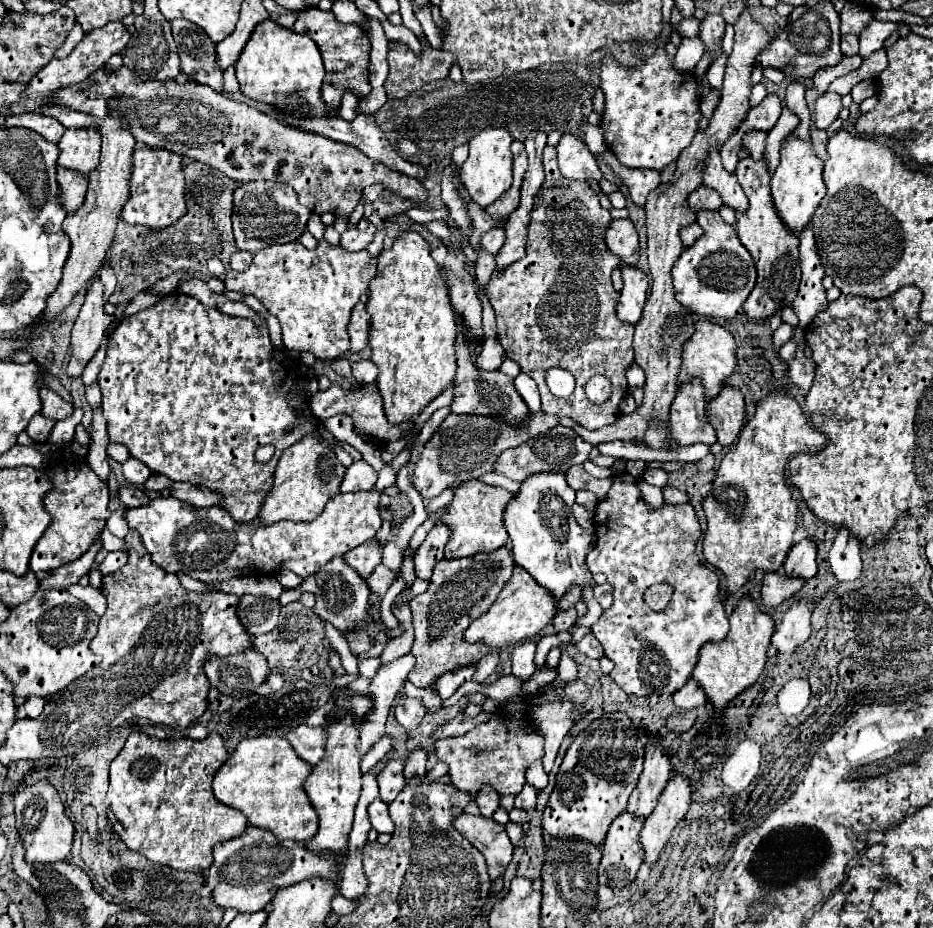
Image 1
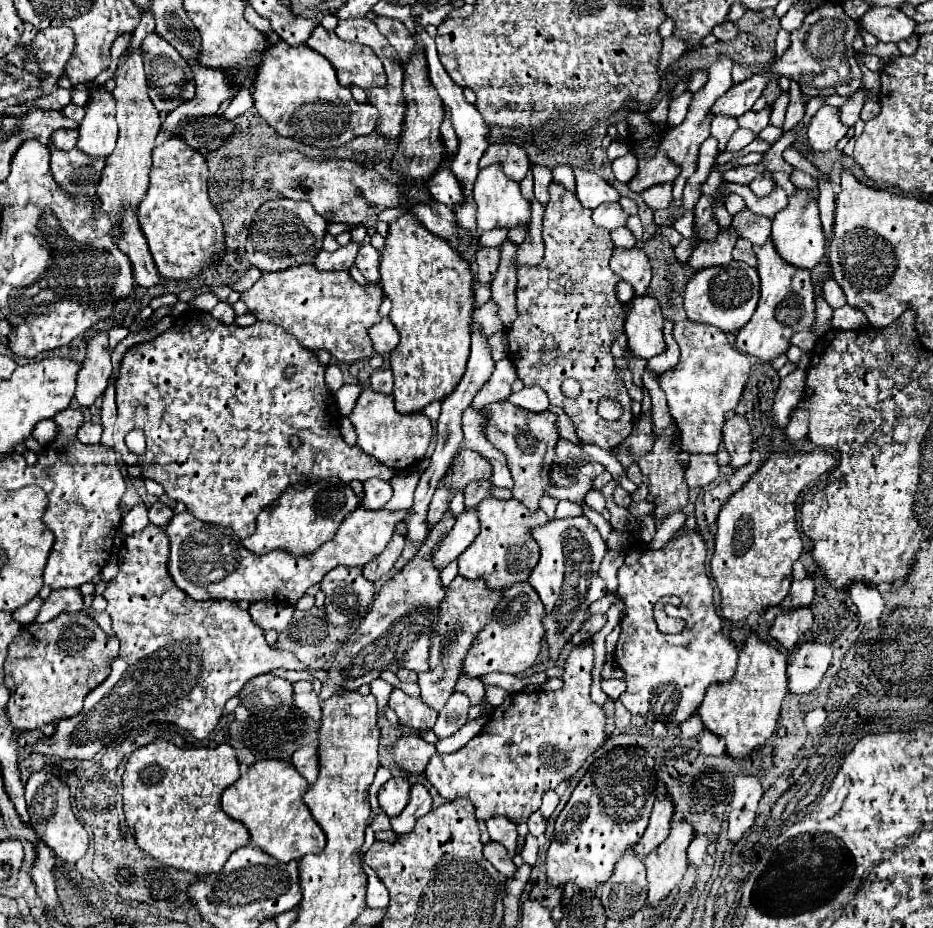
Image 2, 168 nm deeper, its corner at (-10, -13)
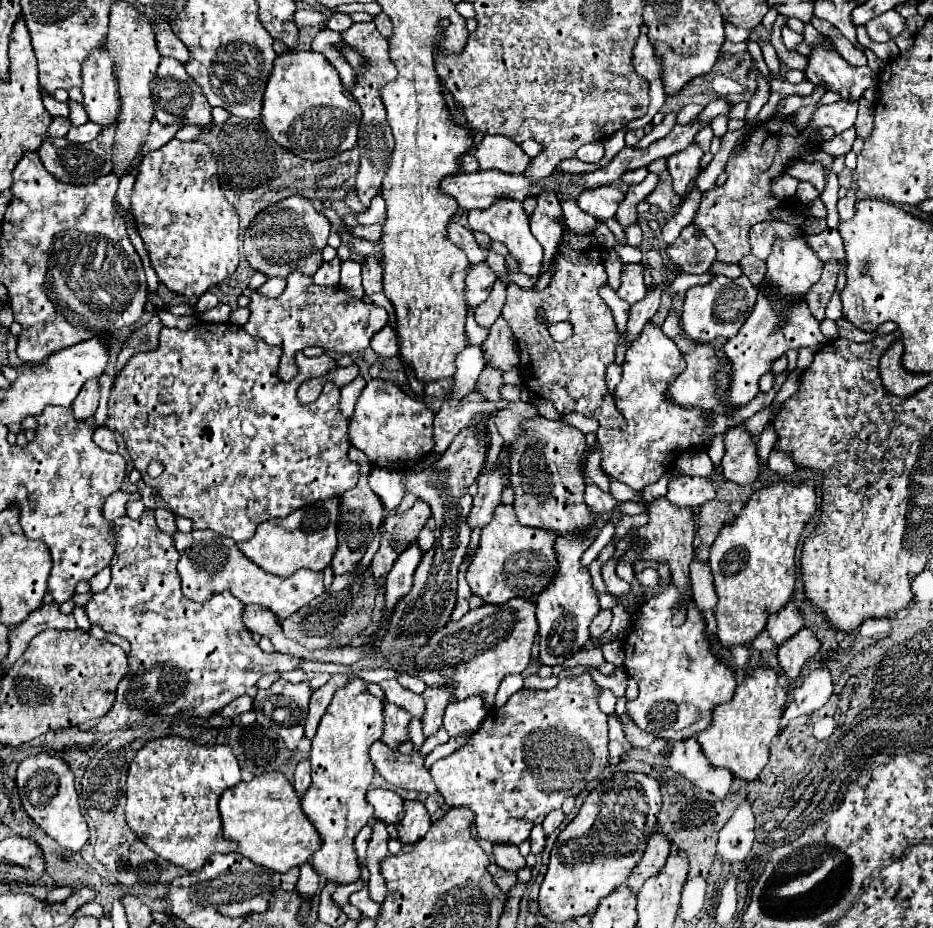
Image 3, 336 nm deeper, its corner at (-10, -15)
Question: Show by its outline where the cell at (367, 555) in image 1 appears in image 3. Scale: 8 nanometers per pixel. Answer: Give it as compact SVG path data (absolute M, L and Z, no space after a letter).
M416 500L416 504L408 512L386 518L380 550L370 562L370 572L376 580L384 578L390 572L394 560L398 558L398 552L406 550L418 538L418 532L422 530L428 516L430 506L424 500Z

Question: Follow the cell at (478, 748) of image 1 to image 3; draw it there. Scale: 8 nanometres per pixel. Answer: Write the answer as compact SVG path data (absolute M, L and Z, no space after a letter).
M586 672L582 676L566 676L550 690L522 688L512 694L502 708L488 710L486 720L482 720L482 726L472 734L464 748L432 764L430 774L446 804L468 806L474 810L478 838L520 844L530 836L532 826L540 824L550 810L560 808L568 796L576 796L590 780L598 778L608 764L608 718L598 708L596 694L598 686Z

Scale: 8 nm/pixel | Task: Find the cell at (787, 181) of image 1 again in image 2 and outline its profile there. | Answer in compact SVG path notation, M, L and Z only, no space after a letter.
M796 190L796 194L790 198L788 208L778 212L772 220L772 242L776 252L780 254L782 260L796 268L806 268L812 270L816 264L822 262L824 252L826 252L826 236L820 224L820 212L818 204L810 200L806 190Z

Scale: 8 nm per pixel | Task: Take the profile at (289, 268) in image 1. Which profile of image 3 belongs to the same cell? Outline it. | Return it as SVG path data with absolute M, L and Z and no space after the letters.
M292 272L286 278L286 288L278 298L268 298L262 292L254 290L250 294L250 320L246 322L244 330L252 336L264 338L268 344L278 344L284 348L284 354L296 354L298 350L304 350L308 346L322 346L326 352L338 352L338 354L354 354L370 346L370 338L386 326L388 312L384 308L372 308L370 304L362 302L360 298L350 296L340 286L318 286L312 282L312 276L306 276L302 272Z

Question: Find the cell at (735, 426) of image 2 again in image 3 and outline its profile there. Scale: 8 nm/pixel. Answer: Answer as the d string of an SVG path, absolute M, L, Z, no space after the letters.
M732 426L724 434L726 454L722 458L722 474L736 484L750 484L758 476L758 456L752 436L744 426Z

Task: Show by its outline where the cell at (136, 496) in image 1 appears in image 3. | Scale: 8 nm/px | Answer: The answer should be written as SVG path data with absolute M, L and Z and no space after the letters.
M158 508L158 510L154 510L154 514L156 514L156 524L158 524L158 528L162 530L162 532L168 532L170 536L176 532L176 522L174 522L174 512L170 512L170 510L166 510L166 508Z

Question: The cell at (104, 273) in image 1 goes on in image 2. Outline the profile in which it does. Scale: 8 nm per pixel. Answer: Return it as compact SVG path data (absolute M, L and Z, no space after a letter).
M114 326L109 330L109 348L113 350L116 345L123 340L129 333L129 329L122 326Z

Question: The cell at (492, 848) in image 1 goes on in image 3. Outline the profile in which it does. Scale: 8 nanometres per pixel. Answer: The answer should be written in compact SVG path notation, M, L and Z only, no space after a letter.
M492 862L492 864L488 866L488 872L492 874L494 882L502 888L502 892L504 892L504 894L510 890L510 886L514 886L514 884L518 882L518 878L516 878L516 874L514 874L514 872L506 872L504 868L498 868L498 864L496 864L496 862Z

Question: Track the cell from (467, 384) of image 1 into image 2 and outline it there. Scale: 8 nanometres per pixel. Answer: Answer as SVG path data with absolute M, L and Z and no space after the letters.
M508 402L490 404L490 426L486 428L486 436L498 450L504 452L514 478L512 496L520 500L530 512L540 510L540 498L550 488L550 470L552 464L556 464L556 444L560 440L556 420L558 416L548 410L528 412Z

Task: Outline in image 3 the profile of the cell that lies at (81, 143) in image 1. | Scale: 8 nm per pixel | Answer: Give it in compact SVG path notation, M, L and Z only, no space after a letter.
M94 50L82 64L82 94L84 108L90 122L100 128L116 124L118 114L118 88L112 76L112 62L104 50Z

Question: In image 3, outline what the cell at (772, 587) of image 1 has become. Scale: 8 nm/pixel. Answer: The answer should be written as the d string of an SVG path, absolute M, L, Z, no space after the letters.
M802 628L798 634L790 636L790 640L786 640L782 648L778 648L778 664L782 666L786 676L794 680L800 674L806 660L818 652L818 648L820 648L820 642L814 636L814 632L810 632L808 628Z

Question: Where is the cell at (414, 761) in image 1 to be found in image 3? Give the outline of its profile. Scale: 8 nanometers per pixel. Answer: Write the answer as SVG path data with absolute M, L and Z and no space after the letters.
M406 800L406 816L398 822L398 840L402 844L410 844L420 840L430 828L430 814L418 800Z

